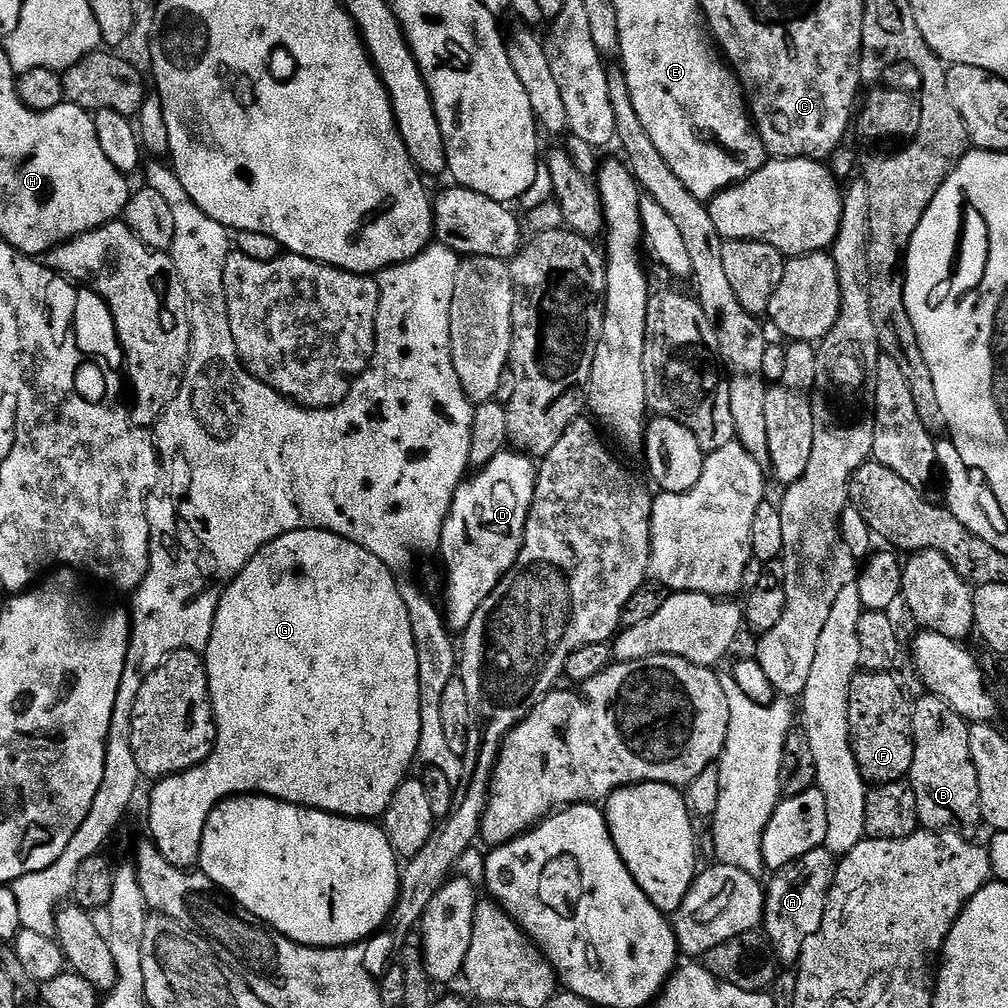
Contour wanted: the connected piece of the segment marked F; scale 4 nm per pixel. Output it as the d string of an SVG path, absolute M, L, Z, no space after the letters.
M861 670L850 686L852 749L862 778L872 786L904 780L914 762L912 708L896 678L890 672Z

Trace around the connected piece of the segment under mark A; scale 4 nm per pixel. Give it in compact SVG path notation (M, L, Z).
M827 848L810 850L802 858L785 868L779 869L772 881L767 881L764 893L764 922L762 932L771 942L772 949L776 951L777 961L784 966L797 963L806 946L806 942L822 926L822 918L826 914L828 895L836 877L837 857L833 856Z

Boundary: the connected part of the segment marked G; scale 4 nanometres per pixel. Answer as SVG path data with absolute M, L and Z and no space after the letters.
M303 528L302 530L294 530L290 534L282 534L282 538L278 538L274 542L270 542L265 546L256 557L245 566L239 574L230 581L227 590L222 594L222 598L218 602L218 610L214 614L214 630L210 630L210 642L204 647L203 658L206 666L206 674L208 675L208 685L210 686L210 698L212 699L212 709L214 710L214 718L216 719L216 745L214 750L202 763L194 766L190 770L180 772L177 776L165 776L157 779L156 784L152 788L152 797L148 800L148 828L152 831L150 836L151 843L162 854L162 858L166 858L166 862L170 862L176 868L191 869L193 865L199 861L200 847L202 846L202 834L206 822L210 818L210 814L217 808L220 803L230 796L247 796L255 794L258 796L273 796L275 800L281 800L287 804L298 804L301 808L316 808L319 812L333 812L335 816L349 816L352 820L375 821L377 818L383 817L384 811L390 806L390 802L394 798L394 794L398 790L398 786L402 786L404 780L409 779L412 763L417 763L418 742L422 734L422 698L419 696L419 668L418 668L418 646L414 646L414 630L410 630L410 614L406 610L406 602L400 593L400 584L395 580L393 569L385 566L378 558L374 558L374 554L370 554L370 550L366 550L362 546L358 546L354 542L350 542L346 538L342 538L333 532L323 532L321 528Z

